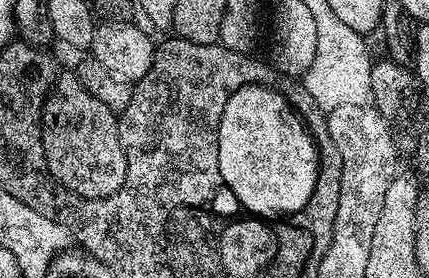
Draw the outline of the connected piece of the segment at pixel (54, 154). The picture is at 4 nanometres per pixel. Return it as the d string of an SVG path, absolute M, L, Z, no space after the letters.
M58 75L54 79L41 108L41 141L49 175L67 190L98 200L115 194L123 186L127 148L119 131L118 117L99 98L91 98L76 75Z

